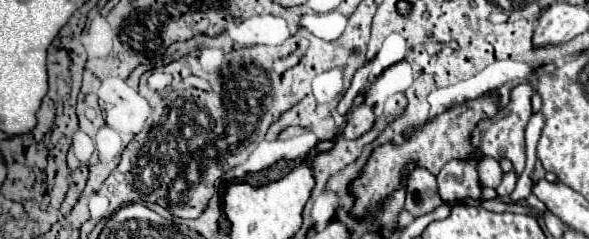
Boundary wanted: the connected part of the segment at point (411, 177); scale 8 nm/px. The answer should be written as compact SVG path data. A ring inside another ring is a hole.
M416 166L408 174L406 190L408 190L406 210L412 216L422 216L442 204L442 198L438 196L438 190L436 190L436 176L430 174L426 168Z

